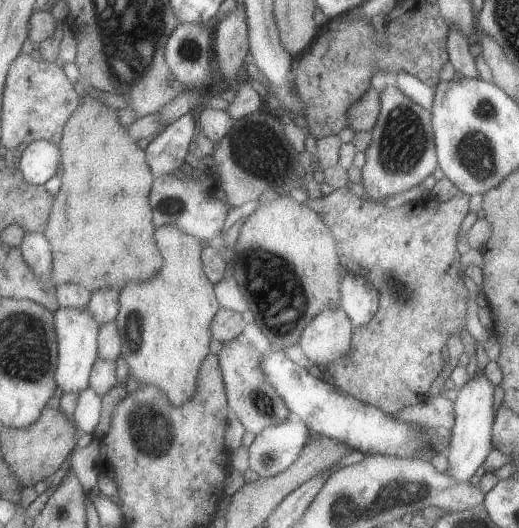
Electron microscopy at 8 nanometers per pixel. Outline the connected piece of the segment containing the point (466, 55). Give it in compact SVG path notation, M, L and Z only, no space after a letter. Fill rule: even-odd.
M454 25L449 26L447 36L447 49L449 61L453 64L457 76L480 77L474 56L470 53L468 35L463 34Z

